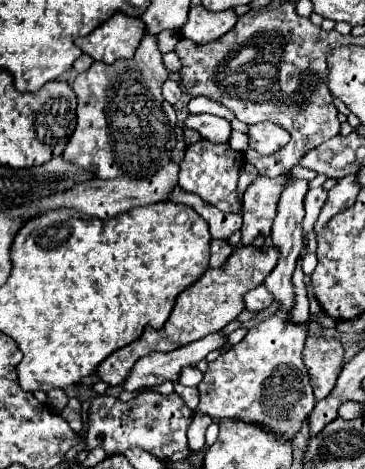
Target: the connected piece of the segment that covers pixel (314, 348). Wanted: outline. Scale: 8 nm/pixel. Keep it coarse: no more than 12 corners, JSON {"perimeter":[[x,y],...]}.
{"perimeter":[[308,336],[304,364],[316,400],[332,394],[342,368],[338,340]]}

